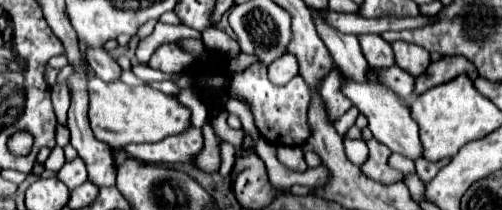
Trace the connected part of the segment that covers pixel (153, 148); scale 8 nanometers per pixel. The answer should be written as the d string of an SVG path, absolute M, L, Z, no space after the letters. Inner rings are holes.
M190 126L188 130L174 136L166 136L160 142L132 144L132 146L126 146L126 150L144 162L172 164L172 162L190 162L192 154L196 154L196 150L200 150L202 144L204 144L204 138L200 128Z

